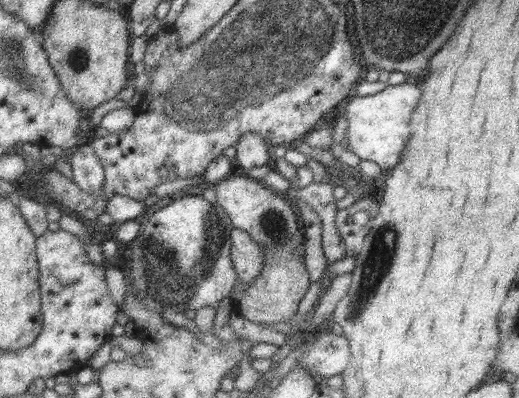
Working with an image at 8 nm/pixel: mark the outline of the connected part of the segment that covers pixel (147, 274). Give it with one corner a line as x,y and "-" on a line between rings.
187,195
170,202
156,212
148,213
148,220
140,225
136,237
130,244
130,278
137,297
146,305
146,310
162,312
169,308
173,312
184,309
199,310
204,306
216,309
222,298
230,296
235,288
237,276
230,261
231,219
218,204
203,200
201,196

